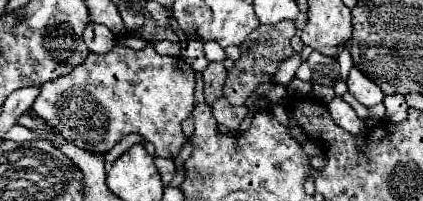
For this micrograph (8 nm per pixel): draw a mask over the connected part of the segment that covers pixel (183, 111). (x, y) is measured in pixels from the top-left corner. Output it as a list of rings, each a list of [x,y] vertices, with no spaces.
[[[153,44],[139,50],[137,58],[129,58],[133,54],[133,50],[121,46],[105,56],[89,54],[73,72],[43,84],[33,112],[47,120],[65,140],[87,152],[105,154],[123,136],[141,134],[155,144],[157,156],[177,158],[187,142],[181,120],[193,112],[195,104],[195,70],[183,58],[159,56]]]

